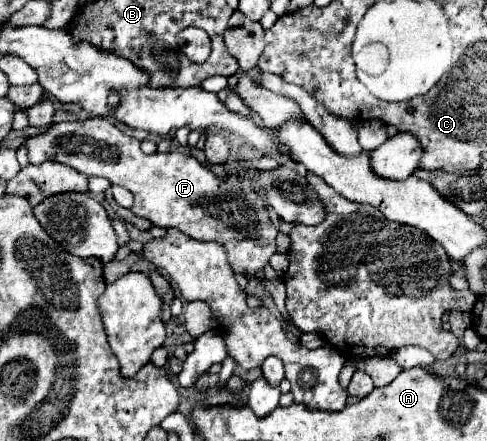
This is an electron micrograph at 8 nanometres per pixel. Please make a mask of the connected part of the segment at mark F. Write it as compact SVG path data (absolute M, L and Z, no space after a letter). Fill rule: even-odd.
M104 117L54 123L46 133L28 137L24 147L32 165L58 161L74 167L86 177L104 177L112 185L130 189L136 197L134 213L146 217L152 225L180 227L182 233L194 239L224 243L234 273L244 277L260 273L276 251L278 229L272 225L262 197L248 181L242 181L242 189L236 189L240 181L234 175L222 181L192 155L182 151L142 155L138 151L140 141L122 133Z

